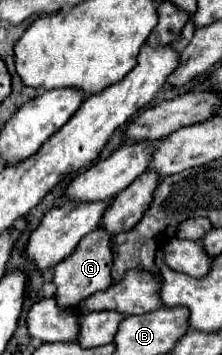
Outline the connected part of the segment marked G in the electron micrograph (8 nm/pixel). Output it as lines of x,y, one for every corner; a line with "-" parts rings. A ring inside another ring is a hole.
97,229
85,235
77,251
55,267
53,283
57,285
55,299
61,307
77,307
89,295
109,289
111,287
111,233
105,229

